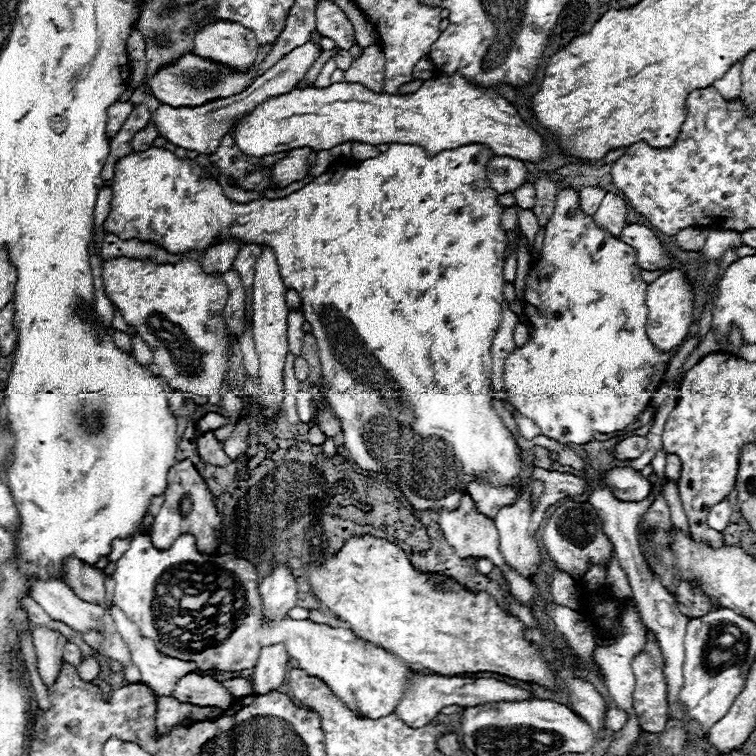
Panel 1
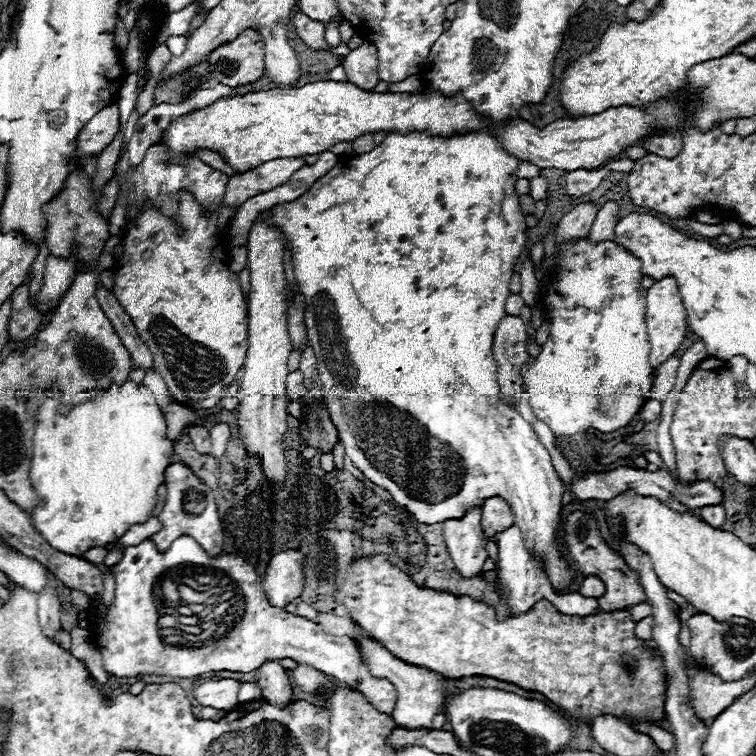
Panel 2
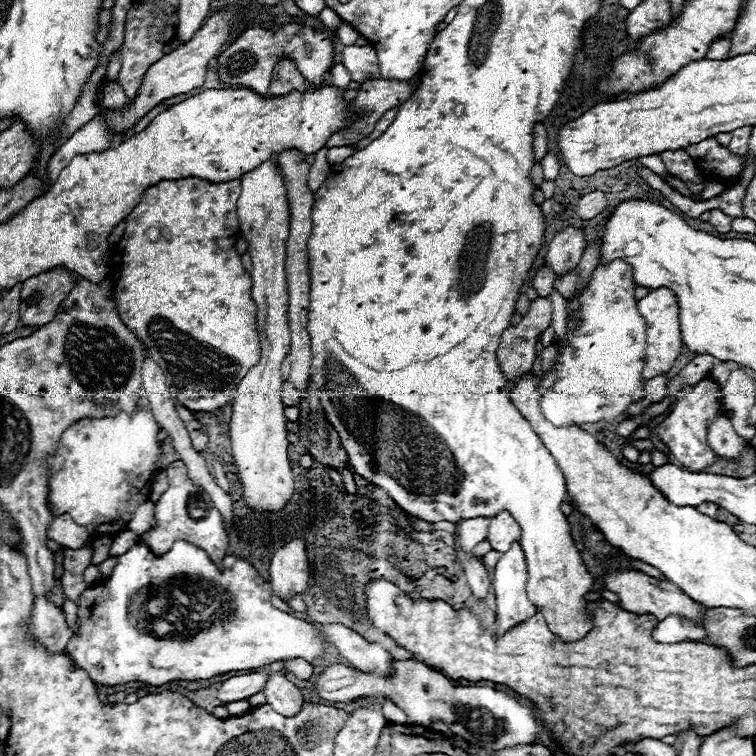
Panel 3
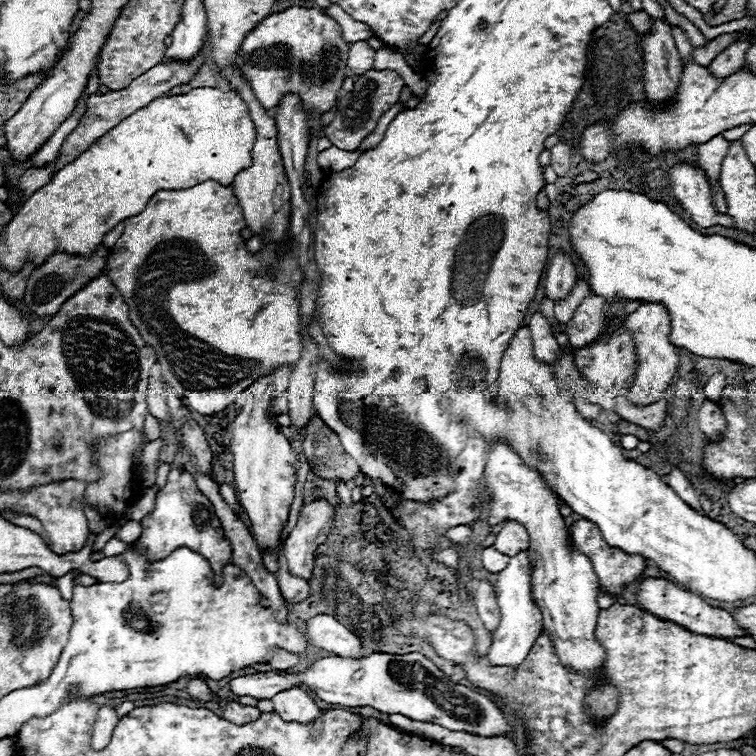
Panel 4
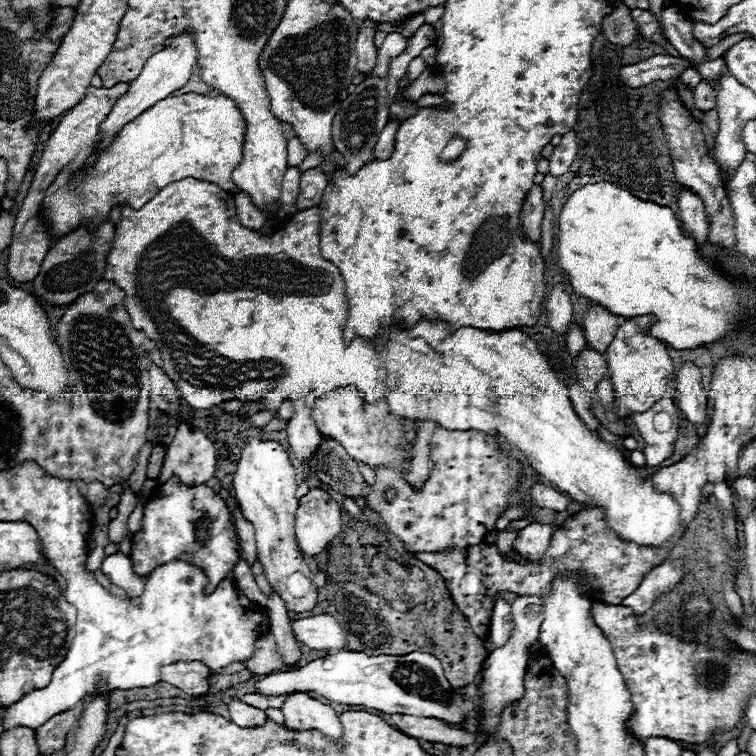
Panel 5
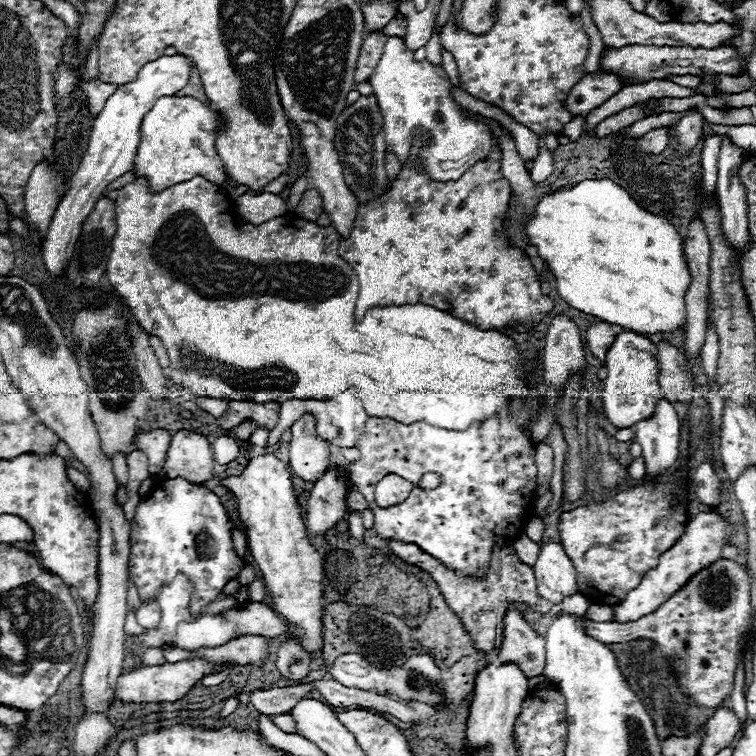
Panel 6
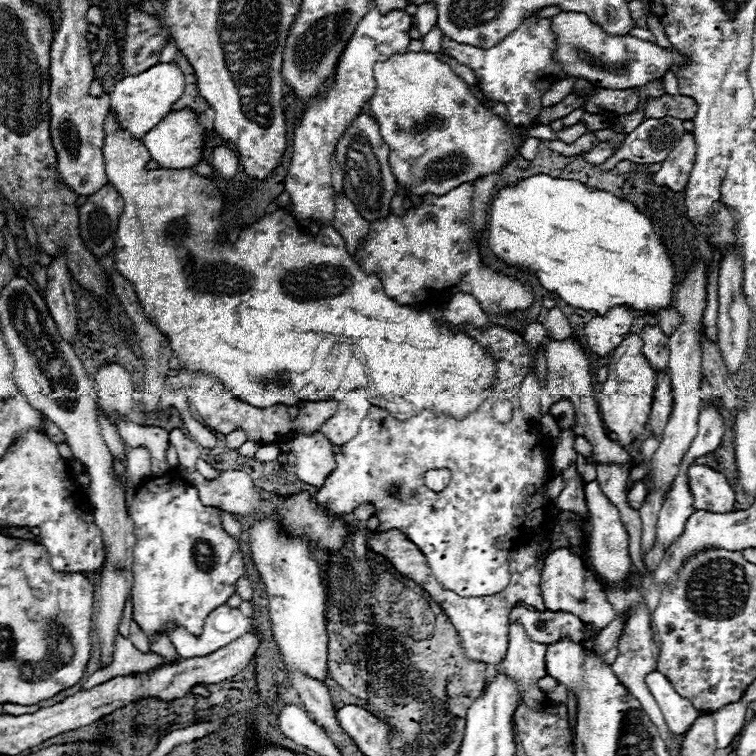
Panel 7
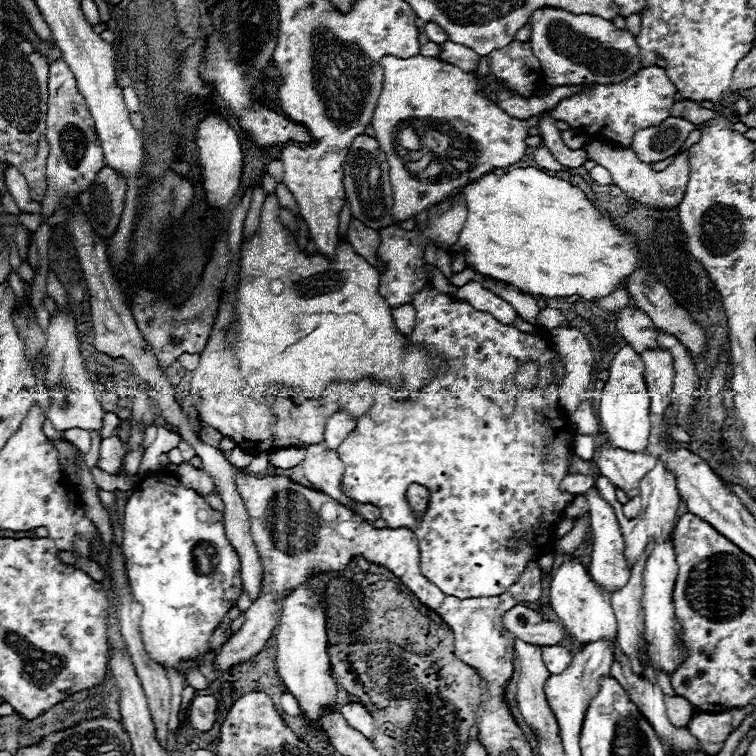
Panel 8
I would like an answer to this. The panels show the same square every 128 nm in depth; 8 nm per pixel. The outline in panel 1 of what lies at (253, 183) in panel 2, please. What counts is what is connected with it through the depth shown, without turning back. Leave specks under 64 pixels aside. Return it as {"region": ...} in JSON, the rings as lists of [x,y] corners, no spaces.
{"region":[[[296,148],[290,152],[288,158],[278,160],[274,164],[272,170],[272,178],[280,184],[280,186],[288,186],[296,180],[302,180],[308,174],[308,154],[312,150],[310,148]]]}

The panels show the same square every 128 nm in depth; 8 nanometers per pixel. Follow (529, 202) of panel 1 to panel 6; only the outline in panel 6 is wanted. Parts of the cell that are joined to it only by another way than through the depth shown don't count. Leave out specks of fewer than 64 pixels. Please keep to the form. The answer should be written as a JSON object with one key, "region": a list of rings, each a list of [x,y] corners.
{"region":[[[576,116],[572,122],[568,122],[568,126],[564,126],[562,134],[570,140],[570,142],[576,142],[582,134],[582,116]]]}

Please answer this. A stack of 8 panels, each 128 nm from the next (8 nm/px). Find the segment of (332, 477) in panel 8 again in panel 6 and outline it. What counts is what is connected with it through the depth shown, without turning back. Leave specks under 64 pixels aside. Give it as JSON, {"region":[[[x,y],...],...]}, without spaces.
{"region":[[[304,414],[290,428],[290,468],[296,476],[308,482],[316,482],[330,466],[330,442],[324,442],[316,432],[312,414]]]}

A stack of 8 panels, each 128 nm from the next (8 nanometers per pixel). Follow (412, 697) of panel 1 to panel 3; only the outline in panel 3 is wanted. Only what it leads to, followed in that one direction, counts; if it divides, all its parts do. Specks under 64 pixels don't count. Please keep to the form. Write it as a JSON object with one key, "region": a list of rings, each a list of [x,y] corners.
{"region":[[[324,624],[320,626],[324,640],[334,644],[338,654],[346,658],[356,670],[368,674],[390,674],[394,670],[394,658],[376,642],[368,642],[358,632],[342,626],[342,624]]]}

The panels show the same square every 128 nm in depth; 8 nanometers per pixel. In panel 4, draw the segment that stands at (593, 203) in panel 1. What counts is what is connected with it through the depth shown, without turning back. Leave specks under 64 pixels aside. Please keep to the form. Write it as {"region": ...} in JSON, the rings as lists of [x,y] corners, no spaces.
{"region":[[[554,254],[546,268],[546,280],[544,280],[546,296],[550,296],[552,300],[566,298],[574,282],[576,282],[576,266],[572,258],[566,254]]]}

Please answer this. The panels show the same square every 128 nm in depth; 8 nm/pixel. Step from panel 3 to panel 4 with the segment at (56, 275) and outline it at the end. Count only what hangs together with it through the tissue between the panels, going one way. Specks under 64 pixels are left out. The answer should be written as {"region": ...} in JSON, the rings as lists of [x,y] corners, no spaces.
{"region":[[[104,246],[98,248],[98,252],[92,258],[82,258],[82,256],[68,256],[68,254],[52,254],[38,270],[34,270],[28,276],[28,286],[26,286],[26,294],[24,294],[24,306],[44,318],[44,316],[54,316],[60,306],[72,296],[76,294],[80,288],[84,288],[90,280],[94,280],[96,276],[102,274],[104,264],[106,264],[106,254],[108,250]]]}

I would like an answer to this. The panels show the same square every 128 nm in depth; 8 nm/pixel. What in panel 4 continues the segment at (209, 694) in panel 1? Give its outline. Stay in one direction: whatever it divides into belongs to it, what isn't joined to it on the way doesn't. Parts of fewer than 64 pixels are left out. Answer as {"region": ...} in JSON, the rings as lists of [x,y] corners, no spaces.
{"region":[[[412,652],[412,654],[370,654],[364,656],[360,660],[354,658],[344,658],[344,656],[328,656],[328,658],[320,658],[318,662],[314,662],[306,672],[294,676],[294,674],[286,674],[284,670],[272,670],[272,672],[258,672],[258,674],[250,674],[250,676],[240,676],[230,680],[230,690],[236,696],[252,696],[252,698],[272,698],[274,694],[278,694],[280,690],[292,688],[292,686],[300,686],[300,682],[308,684],[310,690],[324,702],[328,704],[342,704],[342,706],[372,706],[380,712],[386,714],[402,714],[408,716],[410,720],[418,720],[418,722],[430,722],[430,724],[440,724],[448,730],[460,730],[460,732],[468,732],[468,734],[476,734],[476,736],[484,736],[484,738],[494,738],[494,736],[502,736],[506,732],[512,730],[512,720],[496,706],[496,702],[492,702],[488,696],[482,696],[462,684],[454,684],[432,660],[428,660],[426,656]]]}

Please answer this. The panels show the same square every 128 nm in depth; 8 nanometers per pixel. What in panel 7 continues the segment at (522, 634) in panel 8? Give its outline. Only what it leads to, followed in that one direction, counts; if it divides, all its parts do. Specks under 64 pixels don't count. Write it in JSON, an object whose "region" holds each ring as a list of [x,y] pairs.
{"region":[[[514,608],[510,612],[510,622],[514,620],[520,620],[530,638],[536,638],[536,642],[544,644],[566,640],[566,636],[570,636],[570,640],[592,640],[598,636],[598,630],[594,630],[590,624],[582,624],[576,616],[566,612],[536,612]]]}

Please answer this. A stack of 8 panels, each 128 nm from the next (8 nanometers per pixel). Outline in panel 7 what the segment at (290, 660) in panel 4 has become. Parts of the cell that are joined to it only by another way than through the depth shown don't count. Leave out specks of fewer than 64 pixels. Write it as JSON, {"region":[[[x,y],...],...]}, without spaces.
{"region":[[[118,638],[116,640],[116,654],[114,654],[114,664],[108,670],[98,670],[92,676],[88,676],[80,688],[80,692],[86,692],[114,676],[124,676],[130,672],[144,672],[150,668],[156,668],[162,664],[162,660],[166,660],[160,654],[144,654],[140,652],[128,638]]]}

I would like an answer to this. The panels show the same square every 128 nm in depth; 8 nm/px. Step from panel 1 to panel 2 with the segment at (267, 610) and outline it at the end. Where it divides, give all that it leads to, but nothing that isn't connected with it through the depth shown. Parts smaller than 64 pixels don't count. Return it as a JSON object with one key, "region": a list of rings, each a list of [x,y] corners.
{"region":[[[280,552],[270,558],[266,574],[262,578],[262,594],[272,606],[284,608],[292,604],[304,588],[302,554]]]}

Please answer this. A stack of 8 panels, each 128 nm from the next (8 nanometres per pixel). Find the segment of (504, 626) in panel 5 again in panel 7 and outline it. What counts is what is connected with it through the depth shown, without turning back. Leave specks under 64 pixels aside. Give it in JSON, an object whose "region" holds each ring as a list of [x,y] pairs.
{"region":[[[520,622],[510,624],[508,650],[498,668],[502,668],[508,676],[520,680],[522,704],[532,708],[542,708],[544,702],[544,692],[536,686],[536,682],[546,676],[544,654],[546,644],[530,640]]]}

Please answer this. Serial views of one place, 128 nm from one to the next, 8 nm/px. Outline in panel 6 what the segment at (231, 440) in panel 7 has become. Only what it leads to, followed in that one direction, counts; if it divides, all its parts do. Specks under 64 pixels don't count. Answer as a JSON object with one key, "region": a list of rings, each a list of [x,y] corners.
{"region":[[[254,421],[243,422],[242,424],[234,427],[235,439],[246,442],[257,428],[258,426]]]}

